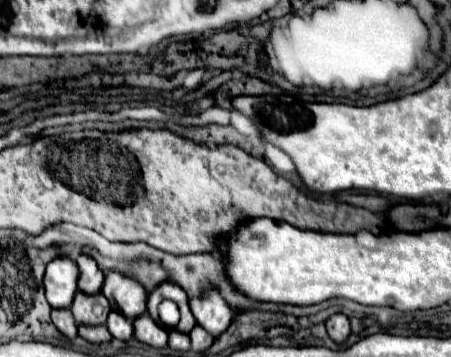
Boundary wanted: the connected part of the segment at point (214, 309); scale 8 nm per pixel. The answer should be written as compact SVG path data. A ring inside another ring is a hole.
M209 291L203 299L191 299L191 313L209 335L219 337L233 321L233 311L217 291Z

